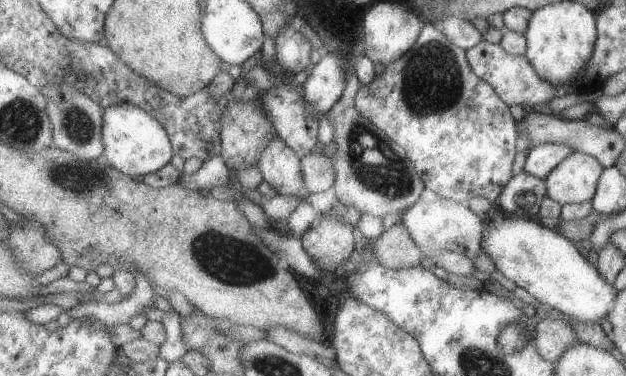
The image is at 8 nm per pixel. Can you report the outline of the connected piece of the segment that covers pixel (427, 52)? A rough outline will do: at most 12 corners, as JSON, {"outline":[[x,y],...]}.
{"outline":[[425,24],[355,94],[441,198],[496,202],[510,106]]}

